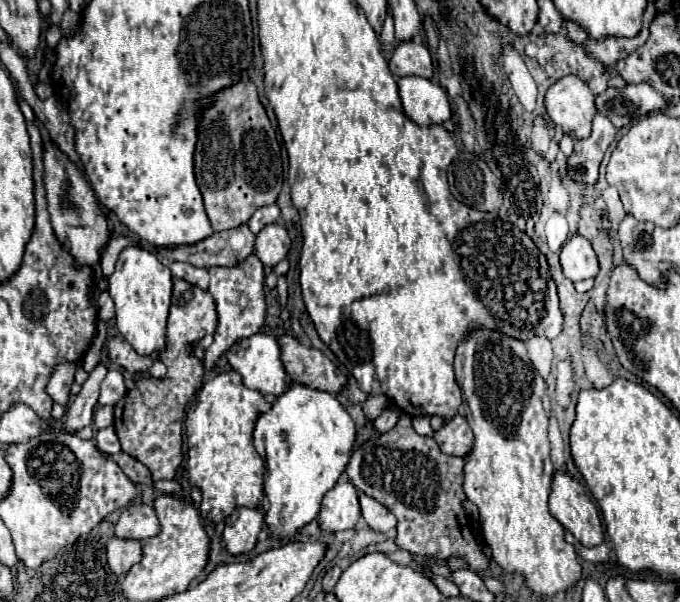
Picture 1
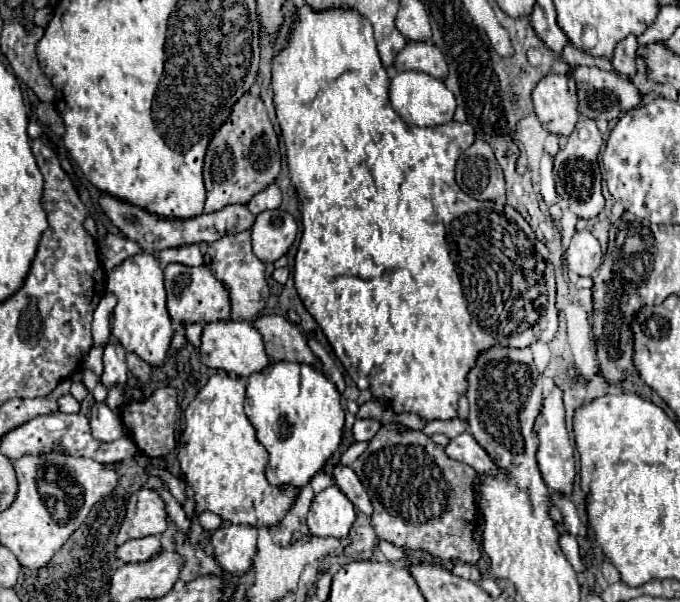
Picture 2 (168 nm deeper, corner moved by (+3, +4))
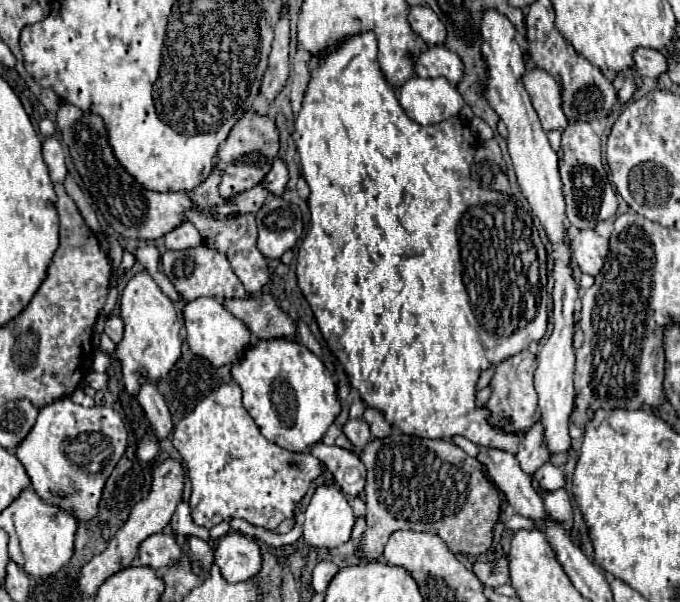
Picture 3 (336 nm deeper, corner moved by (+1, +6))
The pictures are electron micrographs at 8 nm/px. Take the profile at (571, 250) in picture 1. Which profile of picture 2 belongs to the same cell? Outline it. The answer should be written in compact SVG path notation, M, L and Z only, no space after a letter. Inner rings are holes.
M580 230L572 236L564 258L570 272L578 276L594 276L602 260L602 250L588 230Z

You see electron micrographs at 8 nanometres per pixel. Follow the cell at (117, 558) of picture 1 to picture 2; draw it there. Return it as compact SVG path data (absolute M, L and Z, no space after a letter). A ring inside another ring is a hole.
M154 536L138 538L138 540L126 540L116 548L116 558L122 562L144 562L152 556L156 556L162 550L160 542Z

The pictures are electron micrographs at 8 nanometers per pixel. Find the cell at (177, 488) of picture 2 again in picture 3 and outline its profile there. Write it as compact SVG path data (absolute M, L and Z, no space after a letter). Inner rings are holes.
M180 502L180 504L178 504L178 508L176 508L176 512L174 512L172 520L170 520L170 526L172 526L172 530L174 530L176 534L186 534L186 536L190 534L190 536L198 536L198 538L202 538L202 540L210 540L208 530L196 526L196 524L192 522L192 518L190 518L190 508L188 508L186 502Z

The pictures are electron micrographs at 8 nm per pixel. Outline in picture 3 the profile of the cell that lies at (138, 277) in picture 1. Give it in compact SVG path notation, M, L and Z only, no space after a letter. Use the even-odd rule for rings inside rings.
M148 272L136 274L122 290L120 316L124 320L124 336L116 344L116 358L122 366L122 378L128 394L136 396L142 384L158 382L168 376L180 358L180 322L172 300L158 288Z

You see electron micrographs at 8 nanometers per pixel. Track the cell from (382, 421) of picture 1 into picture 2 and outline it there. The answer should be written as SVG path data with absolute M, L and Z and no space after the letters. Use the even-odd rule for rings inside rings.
M356 418L354 428L352 428L354 440L358 440L358 442L368 442L368 440L372 440L374 434L380 430L380 426L382 426L382 424L380 424L378 420L374 420L374 418L366 418L366 420Z

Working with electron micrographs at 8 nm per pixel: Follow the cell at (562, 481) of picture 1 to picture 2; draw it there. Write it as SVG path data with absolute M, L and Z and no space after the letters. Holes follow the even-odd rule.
M558 388L552 390L552 394L544 400L542 404L542 412L536 418L534 424L534 432L538 434L540 440L540 448L538 448L538 466L542 472L542 478L546 482L546 486L556 492L556 494L564 494L570 496L574 490L574 478L576 478L576 466L574 466L574 454L572 454L572 446L568 440L568 432L566 432L566 424L564 424L564 404L562 404L562 392Z

